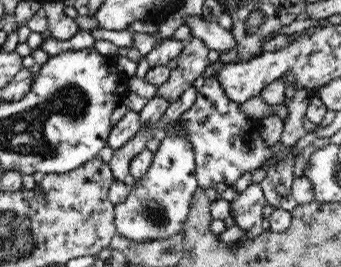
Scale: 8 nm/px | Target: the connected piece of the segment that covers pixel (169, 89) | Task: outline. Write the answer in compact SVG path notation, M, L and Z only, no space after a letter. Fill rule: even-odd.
M190 38L185 42L182 52L176 57L176 67L170 70L167 81L157 86L157 96L171 103L184 95L185 89L189 89L211 64L207 52L208 48L201 39Z

